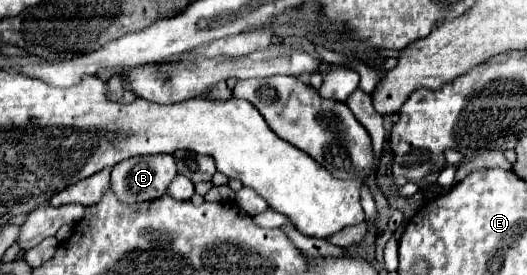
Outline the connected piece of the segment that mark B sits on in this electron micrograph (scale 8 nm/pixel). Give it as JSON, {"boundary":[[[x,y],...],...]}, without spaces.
{"boundary":[[[141,155],[141,157],[131,157],[125,159],[123,163],[117,163],[111,171],[111,189],[115,197],[121,203],[143,203],[143,201],[153,201],[163,197],[167,185],[173,181],[177,175],[175,169],[175,159],[173,155]]]}

